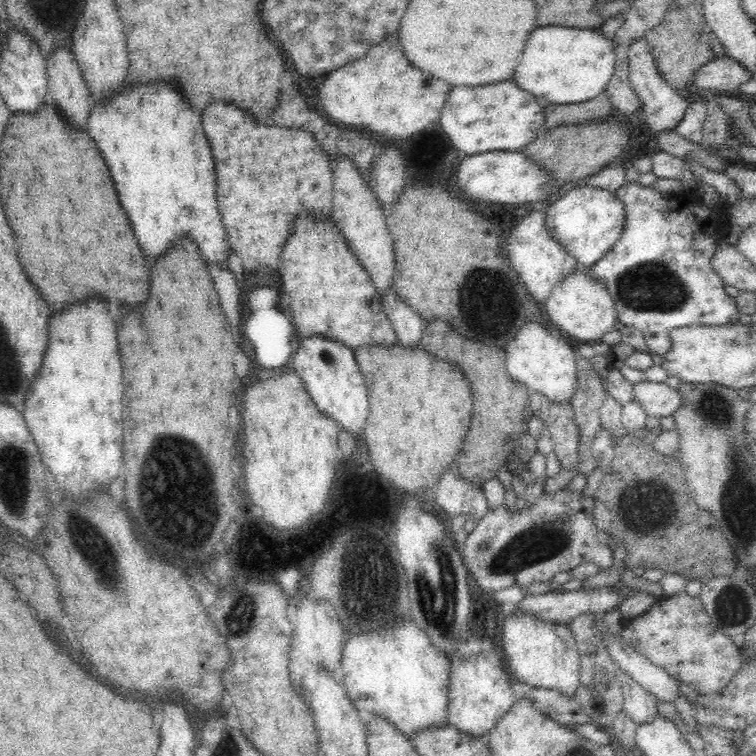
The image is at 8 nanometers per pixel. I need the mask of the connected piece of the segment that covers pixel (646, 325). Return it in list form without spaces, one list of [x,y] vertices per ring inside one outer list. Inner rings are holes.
[[[626,181],[615,193],[622,202],[626,222],[618,242],[593,266],[586,267],[585,274],[600,281],[606,287],[606,293],[615,304],[617,320],[624,326],[637,328],[642,332],[648,348],[657,354],[668,350],[668,335],[671,330],[684,326],[726,326],[736,324],[741,312],[734,298],[727,296],[722,278],[714,272],[712,258],[720,244],[724,244],[729,235],[725,208],[721,205],[704,206],[692,191],[684,193],[684,205],[680,201],[662,198],[651,186]]]

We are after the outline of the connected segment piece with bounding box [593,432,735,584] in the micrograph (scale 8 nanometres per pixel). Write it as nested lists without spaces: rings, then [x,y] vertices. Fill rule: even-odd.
[[[621,432],[614,437],[614,458],[601,478],[593,496],[595,525],[611,538],[618,538],[625,547],[625,564],[630,569],[661,570],[663,574],[678,572],[688,581],[706,583],[718,576],[734,574],[734,558],[730,547],[716,526],[712,514],[696,507],[689,484],[679,461],[660,454],[650,441]]]

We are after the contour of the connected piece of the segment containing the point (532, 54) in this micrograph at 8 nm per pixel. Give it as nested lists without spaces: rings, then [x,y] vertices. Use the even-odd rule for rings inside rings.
[[[542,26],[530,32],[518,66],[514,68],[514,82],[520,90],[532,94],[540,106],[546,104],[581,103],[605,90],[615,71],[615,50],[613,40],[605,39],[599,28],[570,28],[560,26]]]

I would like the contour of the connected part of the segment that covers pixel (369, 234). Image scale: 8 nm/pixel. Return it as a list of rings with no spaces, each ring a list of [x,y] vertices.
[[[349,158],[333,160],[334,204],[332,220],[342,235],[356,261],[368,273],[370,283],[378,292],[380,300],[392,289],[394,283],[395,261],[394,244],[386,223],[385,211],[376,197],[370,192],[366,178],[361,176]]]

